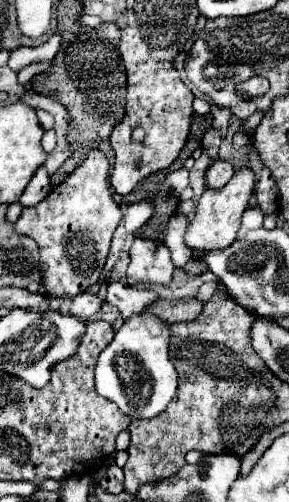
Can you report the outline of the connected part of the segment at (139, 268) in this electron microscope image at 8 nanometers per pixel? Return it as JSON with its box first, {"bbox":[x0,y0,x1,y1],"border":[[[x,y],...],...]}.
{"bbox":[127,239,175,285],"border":[[[135,239],[131,249],[131,263],[127,269],[129,285],[169,285],[175,265],[169,249],[161,241]]]}

